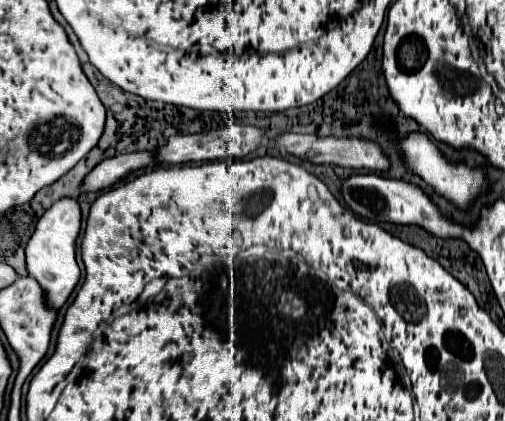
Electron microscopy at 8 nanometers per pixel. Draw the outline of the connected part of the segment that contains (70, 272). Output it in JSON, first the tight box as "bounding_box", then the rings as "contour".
{"bounding_box":[25,198,81,310],"contour":[[[75,198],[57,200],[45,214],[39,218],[37,228],[25,248],[27,254],[27,270],[47,292],[47,302],[51,308],[59,310],[69,294],[75,290],[79,282],[79,266],[75,260],[75,242],[81,230],[81,206]]]}

